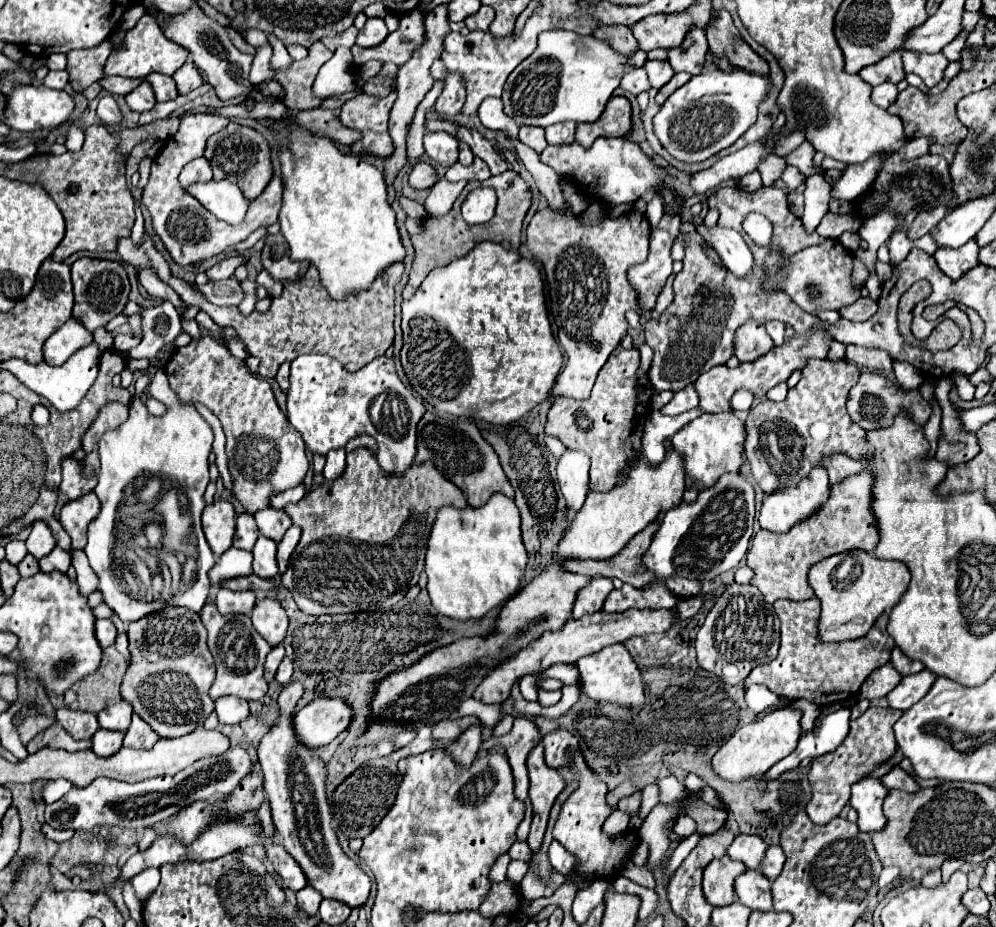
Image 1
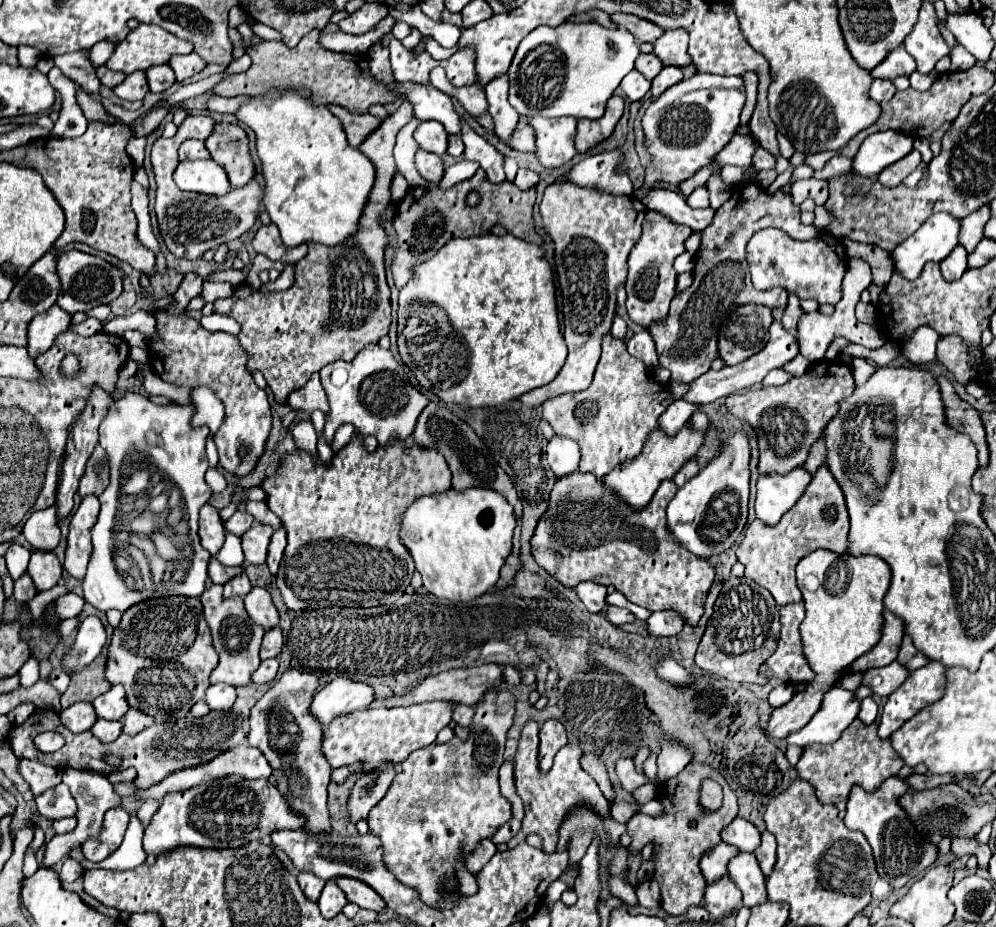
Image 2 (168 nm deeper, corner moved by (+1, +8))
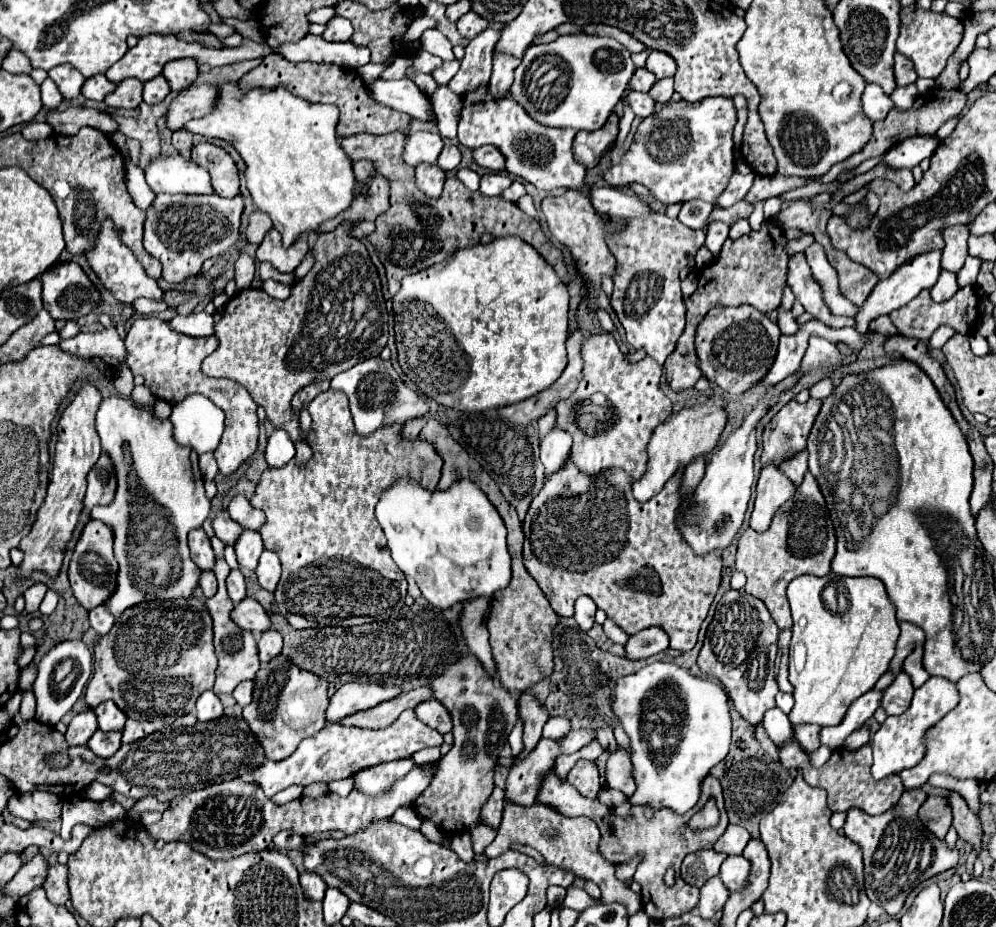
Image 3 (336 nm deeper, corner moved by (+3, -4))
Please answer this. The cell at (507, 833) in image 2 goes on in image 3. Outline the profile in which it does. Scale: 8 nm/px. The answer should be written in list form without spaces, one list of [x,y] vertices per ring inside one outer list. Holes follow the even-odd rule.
[[[475,826],[475,828],[471,828],[469,830],[469,834],[471,834],[471,844],[473,844],[473,852],[475,854],[483,854],[483,850],[493,842],[493,838],[497,836],[497,830],[493,830],[493,828],[485,828],[485,826]]]

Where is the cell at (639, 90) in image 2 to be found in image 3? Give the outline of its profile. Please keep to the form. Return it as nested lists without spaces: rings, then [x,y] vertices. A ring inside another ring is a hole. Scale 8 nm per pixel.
[[[631,90],[627,100],[629,100],[629,106],[633,108],[633,112],[635,112],[637,116],[641,116],[641,118],[651,116],[653,110],[655,110],[655,100],[653,100],[649,94],[643,94],[643,92],[635,92],[635,90]]]

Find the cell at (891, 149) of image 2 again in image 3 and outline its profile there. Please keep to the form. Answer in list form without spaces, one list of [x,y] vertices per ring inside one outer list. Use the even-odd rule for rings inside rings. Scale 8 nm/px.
[[[917,136],[909,140],[901,140],[893,148],[887,150],[883,162],[893,168],[913,168],[923,158],[929,158],[939,144],[937,136]]]

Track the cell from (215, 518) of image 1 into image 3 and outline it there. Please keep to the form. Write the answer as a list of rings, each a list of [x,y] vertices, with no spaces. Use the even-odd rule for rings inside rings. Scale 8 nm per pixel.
[[[197,528],[197,530],[189,532],[189,550],[191,550],[191,558],[193,558],[195,566],[201,572],[213,570],[213,566],[215,566],[215,554],[213,554],[211,542],[209,542],[207,534],[203,532],[203,528]]]

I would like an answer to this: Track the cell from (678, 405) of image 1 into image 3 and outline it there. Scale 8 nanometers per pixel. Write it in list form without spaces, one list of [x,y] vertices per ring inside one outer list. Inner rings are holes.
[[[815,318],[809,320],[807,324],[801,324],[795,334],[781,336],[779,350],[777,350],[777,360],[773,362],[773,368],[769,370],[769,376],[765,376],[765,380],[761,380],[761,386],[769,388],[769,386],[777,384],[777,380],[783,380],[785,376],[793,374],[801,366],[803,354],[807,350],[807,340],[813,332],[819,334],[819,336],[831,338],[831,340],[835,336],[833,328],[827,328],[823,322],[819,322]]]

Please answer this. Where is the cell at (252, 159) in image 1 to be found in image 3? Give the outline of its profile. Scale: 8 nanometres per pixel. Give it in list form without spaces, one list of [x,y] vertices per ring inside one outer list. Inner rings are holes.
[[[209,142],[195,144],[191,148],[191,160],[211,174],[211,186],[215,194],[223,198],[233,198],[239,194],[237,166],[225,150]]]

